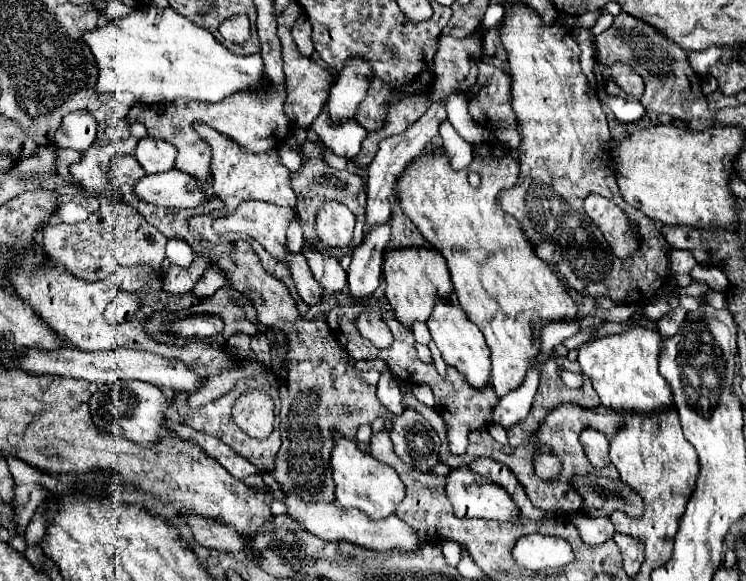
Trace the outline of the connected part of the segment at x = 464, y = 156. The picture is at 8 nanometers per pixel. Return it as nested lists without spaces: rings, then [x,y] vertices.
[[[447,120],[439,126],[439,132],[441,132],[441,138],[443,138],[443,148],[445,148],[447,156],[449,156],[451,168],[465,170],[473,160],[473,150],[471,150],[473,146],[467,144]]]

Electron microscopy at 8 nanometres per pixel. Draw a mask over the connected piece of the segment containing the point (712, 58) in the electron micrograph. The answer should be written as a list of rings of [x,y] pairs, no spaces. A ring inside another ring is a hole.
[[[707,48],[703,52],[697,52],[697,54],[689,56],[689,66],[697,76],[705,78],[707,76],[707,68],[713,66],[719,60],[719,56],[721,56],[719,48]]]

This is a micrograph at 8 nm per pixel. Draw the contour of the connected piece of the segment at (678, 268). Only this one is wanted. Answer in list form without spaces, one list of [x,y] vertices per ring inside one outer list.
[[[672,250],[670,255],[671,272],[673,276],[689,274],[697,264],[692,254],[687,250]]]

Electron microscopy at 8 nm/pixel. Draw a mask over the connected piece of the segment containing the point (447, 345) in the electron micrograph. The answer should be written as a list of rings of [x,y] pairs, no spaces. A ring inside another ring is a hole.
[[[439,300],[435,304],[429,320],[427,320],[427,328],[433,336],[433,342],[441,350],[443,360],[449,366],[453,366],[457,372],[461,372],[473,388],[483,390],[483,388],[489,386],[489,380],[491,380],[491,350],[487,348],[487,342],[485,342],[481,330],[475,328],[475,324],[465,316],[465,312],[461,312],[457,302]]]

